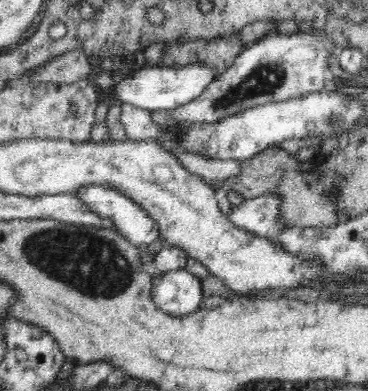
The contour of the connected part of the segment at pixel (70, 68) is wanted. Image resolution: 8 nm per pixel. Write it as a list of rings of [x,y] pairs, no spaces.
[[[83,50],[69,51],[62,54],[53,62],[48,62],[37,69],[33,79],[38,83],[59,83],[61,85],[71,84],[92,77],[91,65],[89,65],[89,54]]]

